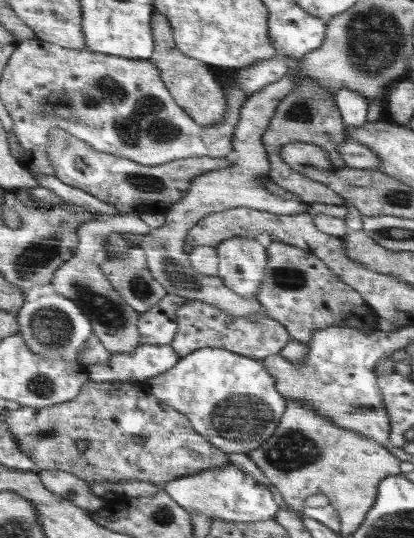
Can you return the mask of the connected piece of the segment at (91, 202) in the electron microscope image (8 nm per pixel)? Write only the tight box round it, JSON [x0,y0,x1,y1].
[32,173,119,216]

